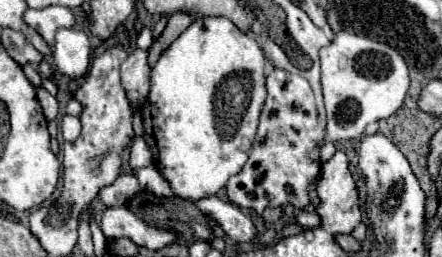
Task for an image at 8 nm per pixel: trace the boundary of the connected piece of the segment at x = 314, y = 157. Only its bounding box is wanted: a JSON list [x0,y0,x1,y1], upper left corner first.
[226,69,324,213]

